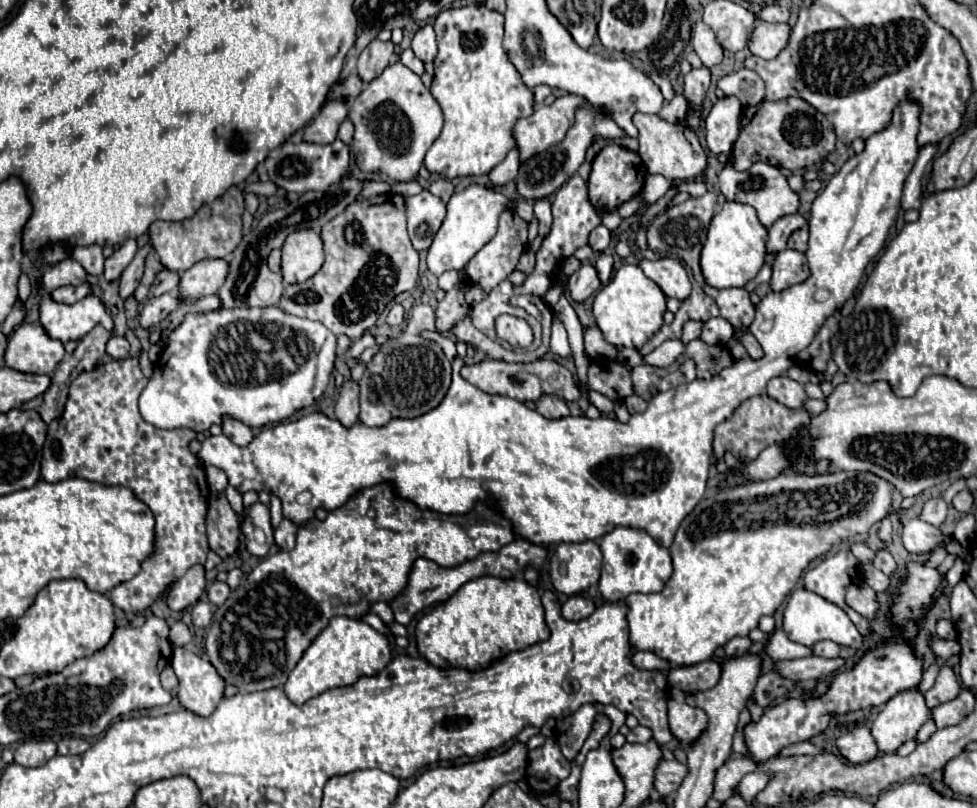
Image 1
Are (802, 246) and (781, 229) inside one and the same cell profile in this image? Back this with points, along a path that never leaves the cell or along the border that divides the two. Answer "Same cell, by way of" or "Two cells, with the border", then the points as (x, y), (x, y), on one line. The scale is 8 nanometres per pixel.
Two cells, with the border (787, 249), (788, 238), (790, 238), (790, 236), (796, 230), (799, 230), (800, 228), (806, 226)

